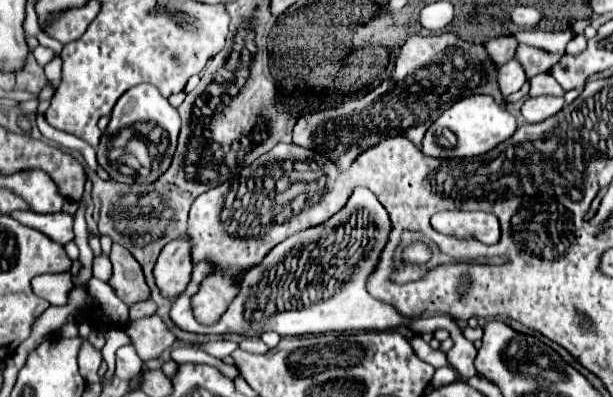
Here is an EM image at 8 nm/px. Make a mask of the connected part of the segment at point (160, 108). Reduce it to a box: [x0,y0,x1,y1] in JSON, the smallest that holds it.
[98,84,180,184]

